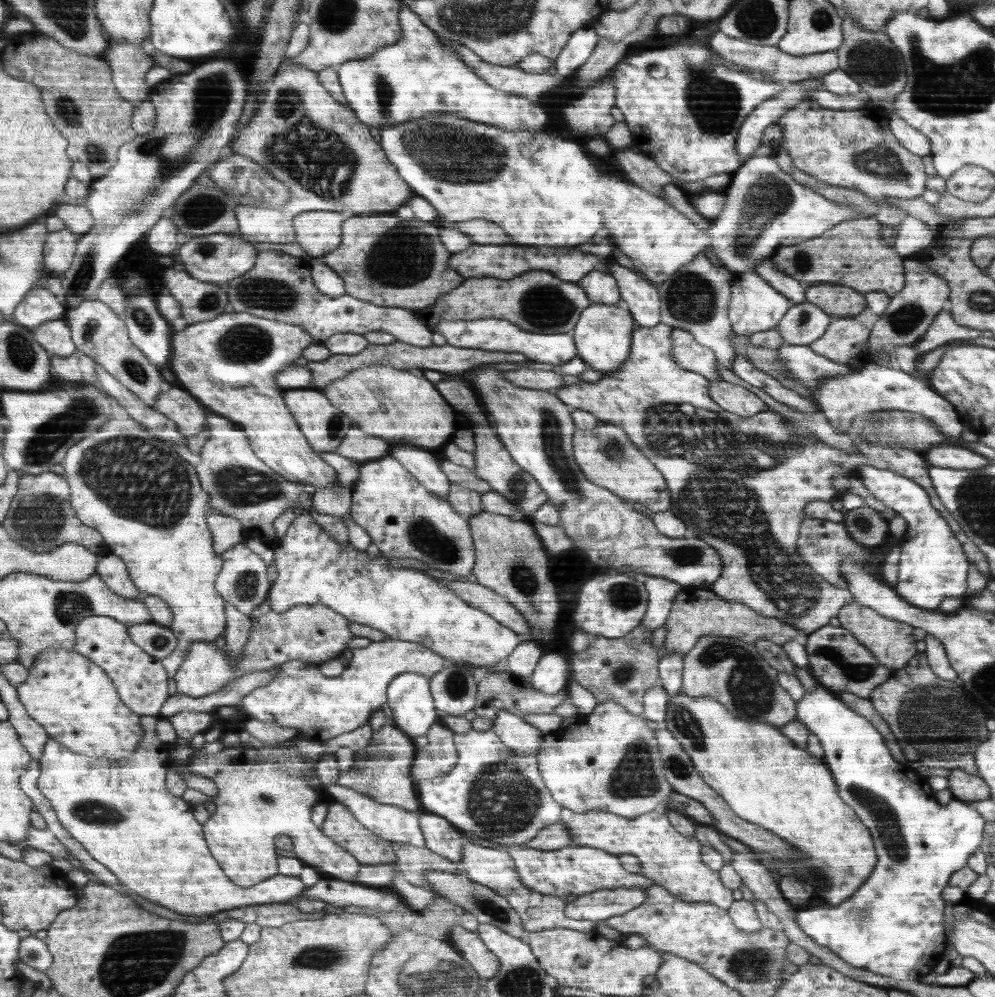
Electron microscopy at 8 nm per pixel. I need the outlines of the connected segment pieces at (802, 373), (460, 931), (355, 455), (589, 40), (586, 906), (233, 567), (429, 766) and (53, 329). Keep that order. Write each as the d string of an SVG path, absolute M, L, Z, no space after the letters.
M783 344L778 349L778 358L808 390L816 393L821 382L828 377L854 373L852 366L836 363L816 354L810 345Z
M456 925L449 934L449 940L456 943L463 952L464 958L479 972L480 978L488 981L496 977L499 971L498 957L479 939L476 932L468 931Z
M352 424L347 432L342 444L333 450L334 454L344 455L346 458L351 458L362 464L382 458L390 450L390 446L384 440L380 440L374 435L364 434L364 430L356 424Z
M594 24L576 30L575 33L571 34L571 38L562 52L554 60L553 70L556 69L556 72L563 77L574 75L577 69L588 60L598 41L599 36Z
M620 887L578 895L574 901L568 902L566 915L576 920L606 920L640 906L646 898L646 891L647 889Z
M241 542L223 552L222 559L222 572L219 573L215 586L226 601L230 601L230 604L233 604L240 612L249 616L252 610L256 606L260 606L266 600L266 596L270 595L268 590L271 588L267 579L267 566L260 555L254 553Z
M437 722L428 734L428 744L416 749L410 767L410 778L415 782L436 779L455 769L459 753L455 747L454 732Z
M52 319L33 328L37 341L52 358L68 358L76 353L76 345L71 339L71 330L65 319Z

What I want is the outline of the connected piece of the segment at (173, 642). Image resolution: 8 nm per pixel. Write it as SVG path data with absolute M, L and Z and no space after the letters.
M151 621L131 624L130 637L136 646L143 647L156 658L166 658L177 649L177 638L170 627Z

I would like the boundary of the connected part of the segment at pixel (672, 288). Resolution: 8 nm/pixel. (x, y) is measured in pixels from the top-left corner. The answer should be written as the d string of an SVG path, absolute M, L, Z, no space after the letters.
M702 252L691 264L684 265L667 282L658 286L660 322L676 329L691 331L696 342L714 351L719 364L730 370L733 369L732 362L736 360L731 343L734 332L728 316L731 282L734 277L724 267L712 265Z

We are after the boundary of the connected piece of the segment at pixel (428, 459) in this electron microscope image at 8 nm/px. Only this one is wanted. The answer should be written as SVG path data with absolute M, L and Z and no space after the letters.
M409 444L392 445L395 459L410 471L434 496L448 500L450 482L440 468L438 460L426 449Z

